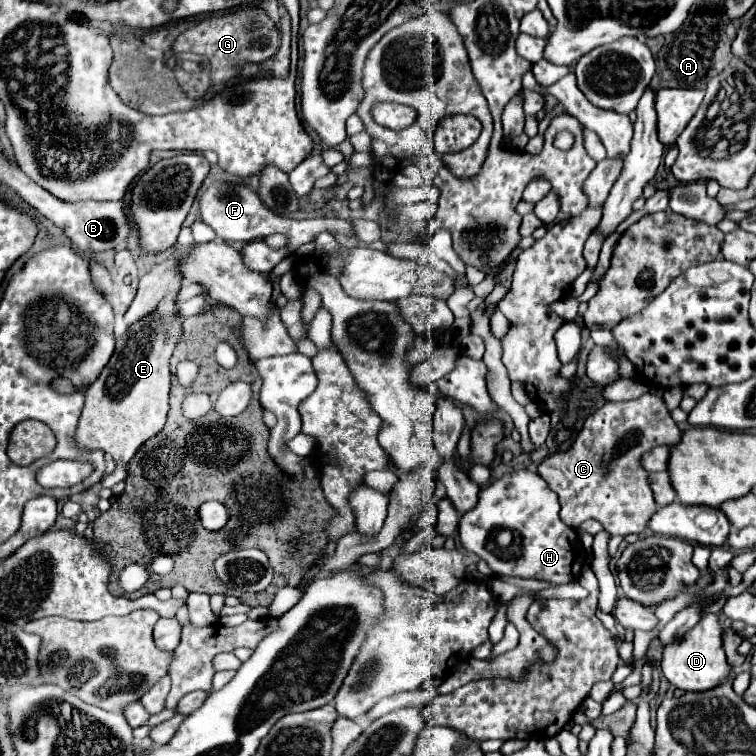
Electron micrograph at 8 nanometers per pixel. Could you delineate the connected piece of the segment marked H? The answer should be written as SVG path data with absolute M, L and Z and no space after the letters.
M520 469L506 473L500 479L494 479L480 491L478 505L460 519L458 535L462 547L466 551L474 551L480 559L484 559L494 573L506 573L510 577L528 577L528 579L548 581L554 585L564 585L580 577L586 551L580 545L576 529L564 525L558 517L558 511L560 511L558 497L554 491L550 491L546 481L538 477L538 473L534 471Z

